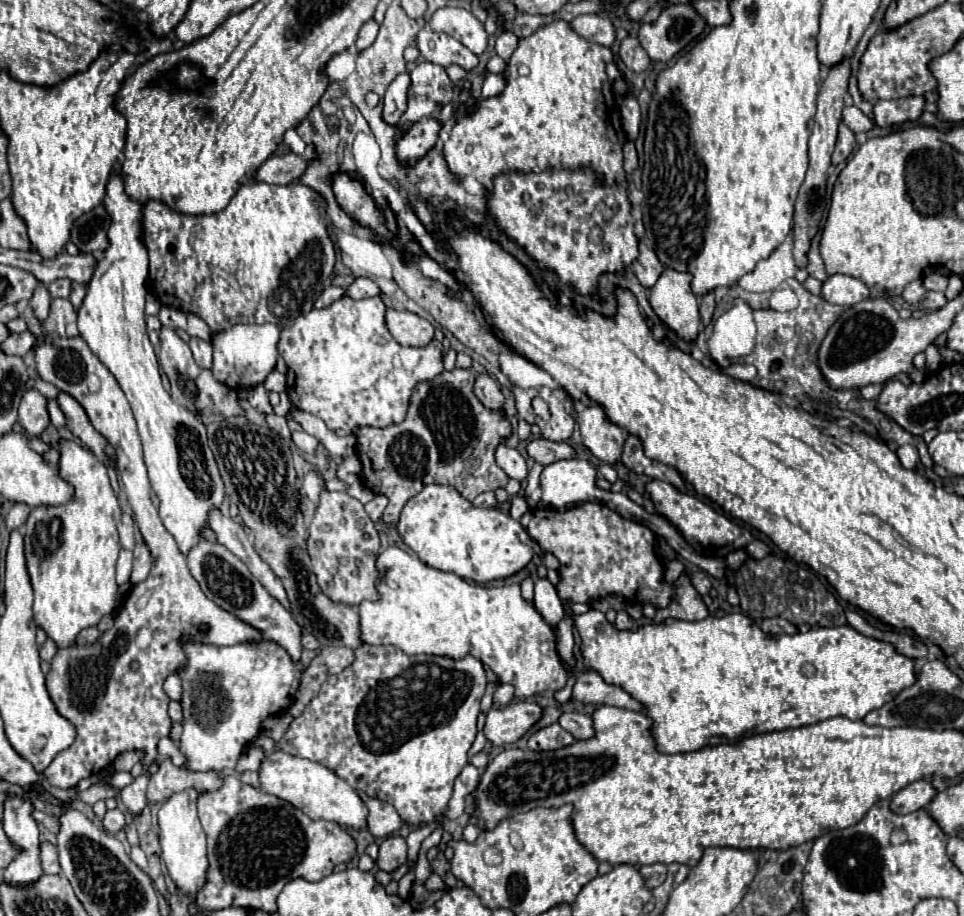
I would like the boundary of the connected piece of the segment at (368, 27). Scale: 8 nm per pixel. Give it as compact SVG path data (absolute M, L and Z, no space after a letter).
M374 20L366 22L366 24L362 26L362 30L360 30L360 34L358 34L356 50L358 50L358 52L364 52L366 48L370 48L370 44L374 44L376 36L378 36L378 24L376 24Z

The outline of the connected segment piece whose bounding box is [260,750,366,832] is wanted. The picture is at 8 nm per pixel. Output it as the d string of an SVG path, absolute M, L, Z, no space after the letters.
M276 750L268 754L260 764L260 782L262 792L274 794L292 806L300 808L306 816L312 820L330 820L340 826L348 826L354 830L366 830L366 804L360 798L360 794L340 776L336 776L334 770L310 762L306 758L284 754L282 750Z

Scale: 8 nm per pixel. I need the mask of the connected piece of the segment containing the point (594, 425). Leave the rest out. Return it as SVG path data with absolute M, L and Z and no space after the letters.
M598 404L586 406L578 414L578 426L582 432L584 446L602 462L614 464L624 446L624 432L606 416Z

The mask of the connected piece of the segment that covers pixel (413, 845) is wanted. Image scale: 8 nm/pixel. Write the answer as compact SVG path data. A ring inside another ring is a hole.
M428 824L428 826L424 826L424 828L418 828L418 830L414 830L414 832L410 832L410 836L408 836L408 858L416 858L418 856L418 850L420 850L420 844L422 844L422 840L432 832L436 828L436 824Z

